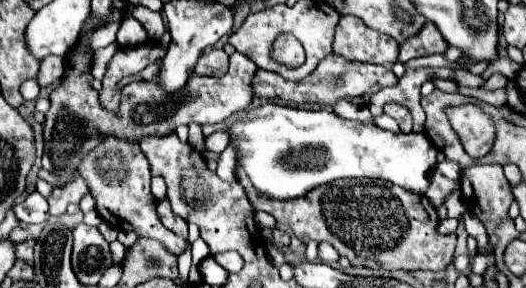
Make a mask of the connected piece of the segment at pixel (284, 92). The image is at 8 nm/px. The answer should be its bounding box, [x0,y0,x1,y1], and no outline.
[252,54,398,108]

